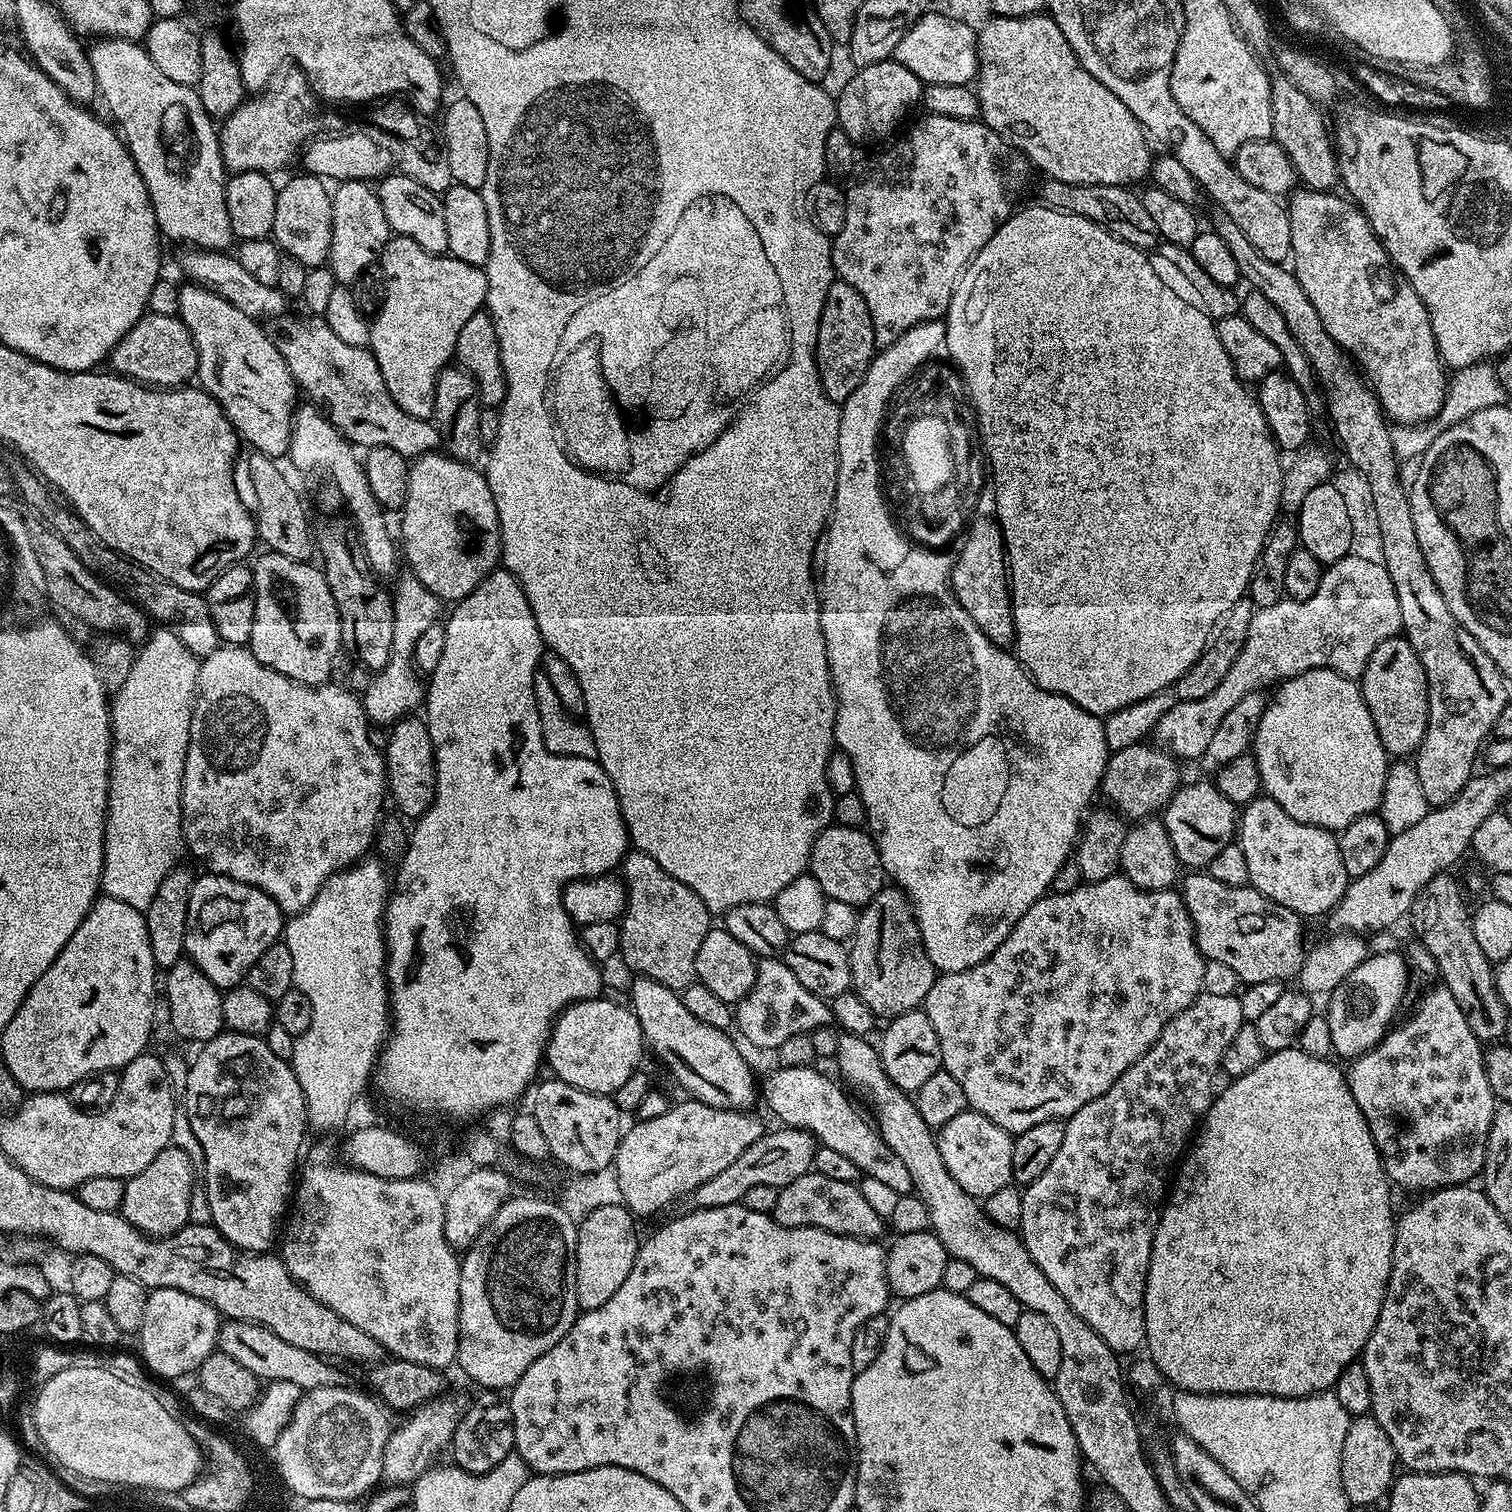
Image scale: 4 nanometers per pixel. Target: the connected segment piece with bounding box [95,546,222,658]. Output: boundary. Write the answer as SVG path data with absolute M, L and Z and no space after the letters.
M100 546L97 549L95 567L113 585L121 586L123 591L139 604L153 621L160 620L156 622L164 626L174 626L178 638L182 638L182 646L186 646L190 654L203 658L214 654L216 648L221 647L222 641L218 630L214 630L214 620L210 618L207 599L201 593L191 592L182 586L174 586L174 582L166 582L161 576L155 576L147 568L133 564L131 560L121 556L112 548Z

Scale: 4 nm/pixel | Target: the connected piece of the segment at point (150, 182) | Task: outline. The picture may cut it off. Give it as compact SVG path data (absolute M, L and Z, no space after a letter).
M100 38L93 44L96 45L89 47L87 54L90 66L94 66L99 99L104 99L105 106L112 111L111 119L124 143L128 145L128 153L134 158L146 182L161 237L168 239L169 236L170 239L184 244L180 246L207 248L210 252L231 249L234 237L230 226L230 213L226 210L229 173L222 158L217 125L214 117L202 106L199 91L191 84L173 82L166 78L166 74L162 74L162 70L154 66L154 58L150 58L143 43L119 38Z

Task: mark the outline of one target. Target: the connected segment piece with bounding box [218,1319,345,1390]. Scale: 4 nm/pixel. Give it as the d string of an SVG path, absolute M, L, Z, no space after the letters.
M225 1319L220 1326L218 1348L230 1358L234 1358L234 1362L246 1366L246 1370L250 1370L264 1382L269 1380L294 1382L294 1386L298 1386L301 1390L339 1388L345 1383L344 1376L335 1368L337 1367L335 1363L310 1350L302 1350L302 1346L290 1346L290 1342L278 1338L278 1334L274 1334L261 1324Z

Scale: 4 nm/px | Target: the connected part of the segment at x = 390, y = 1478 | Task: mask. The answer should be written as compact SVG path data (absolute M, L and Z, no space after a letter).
M448 1394L441 1395L428 1404L422 1404L407 1417L405 1424L400 1424L388 1433L384 1451L383 1479L392 1486L411 1486L423 1472L437 1463L440 1451L452 1443L452 1435L462 1415L462 1404L451 1400Z

